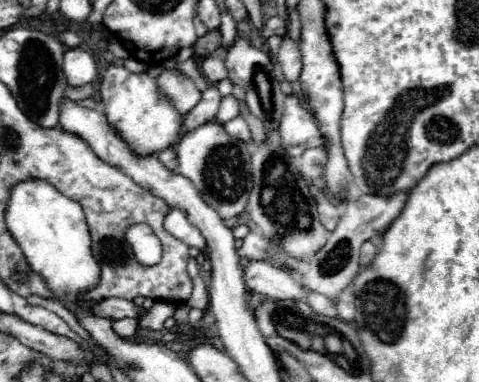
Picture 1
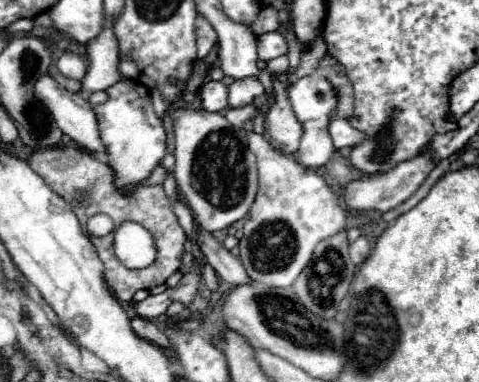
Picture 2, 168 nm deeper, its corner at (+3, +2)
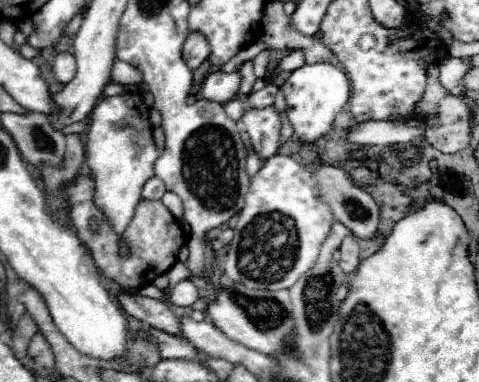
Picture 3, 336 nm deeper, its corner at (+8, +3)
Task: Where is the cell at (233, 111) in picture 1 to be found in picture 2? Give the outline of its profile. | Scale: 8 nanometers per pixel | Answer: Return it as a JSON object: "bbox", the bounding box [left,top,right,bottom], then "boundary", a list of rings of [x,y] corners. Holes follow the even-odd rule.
{"bbox":[229,79,265,107],"boundary":[[[237,79],[229,85],[229,107],[249,105],[255,97],[263,93],[265,89],[259,79]]]}

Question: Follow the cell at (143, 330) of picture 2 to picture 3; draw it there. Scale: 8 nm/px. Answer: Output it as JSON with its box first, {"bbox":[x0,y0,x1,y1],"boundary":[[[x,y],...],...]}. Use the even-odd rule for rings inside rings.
{"bbox":[148,328,198,360],"boundary":[[[156,328],[148,330],[148,336],[158,344],[160,356],[162,358],[182,358],[182,360],[194,360],[198,350],[186,340],[186,338],[176,338],[166,332],[160,332]]]}

